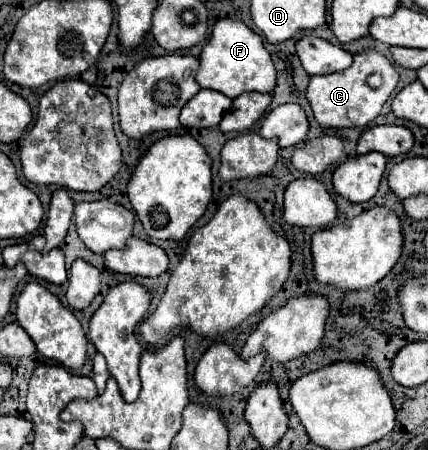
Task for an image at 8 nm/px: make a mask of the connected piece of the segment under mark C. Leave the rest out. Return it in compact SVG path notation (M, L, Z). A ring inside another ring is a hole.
M365 49L353 55L353 65L349 69L337 71L331 75L311 77L311 83L307 87L307 99L321 127L365 127L381 113L381 107L389 99L389 95L395 91L397 81L399 81L399 75L391 65L391 61L375 49ZM373 73L381 75L379 87L371 87L367 83L369 75Z

